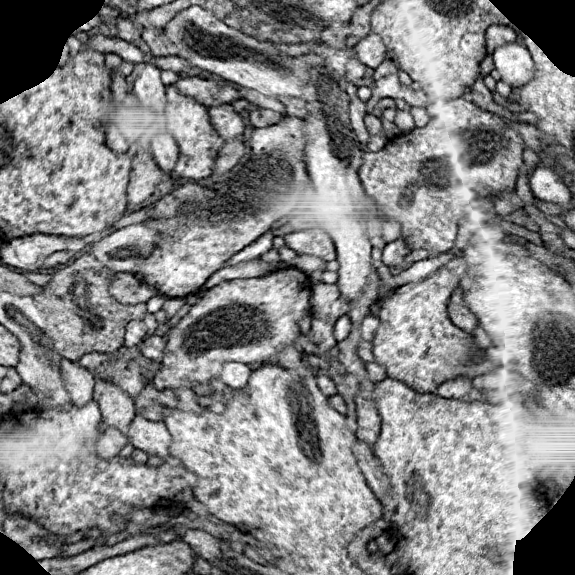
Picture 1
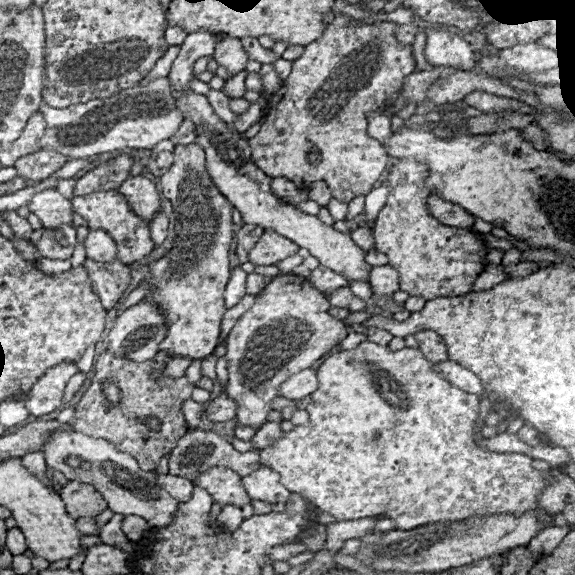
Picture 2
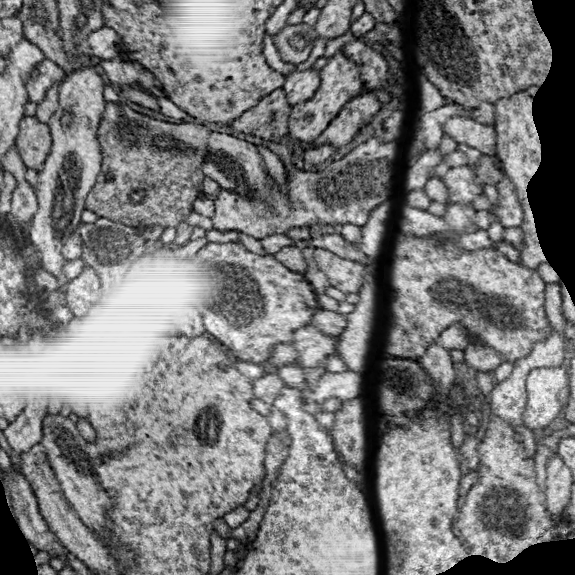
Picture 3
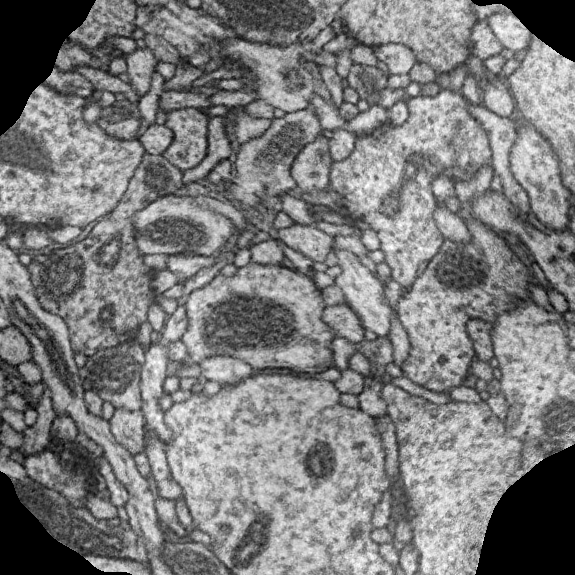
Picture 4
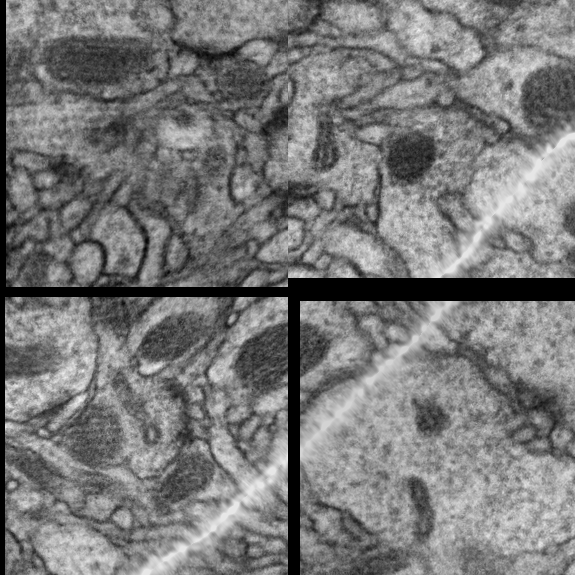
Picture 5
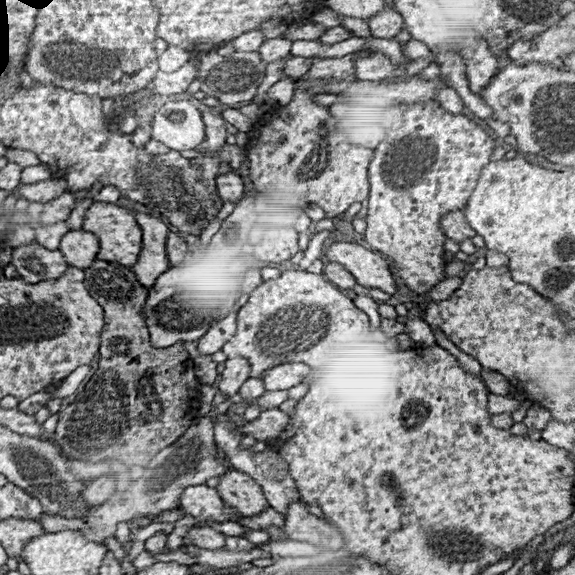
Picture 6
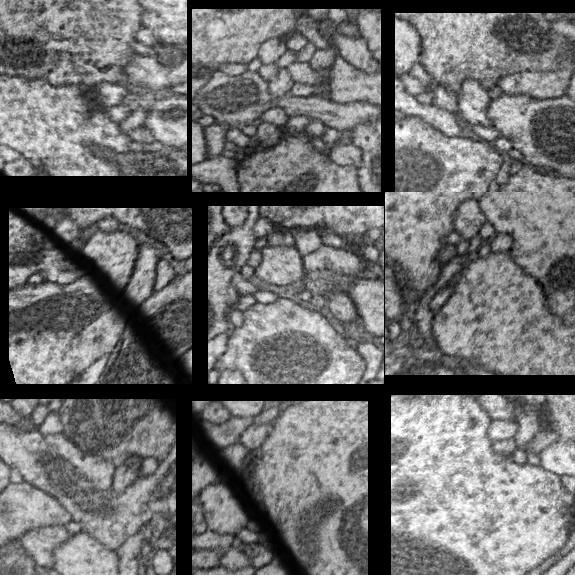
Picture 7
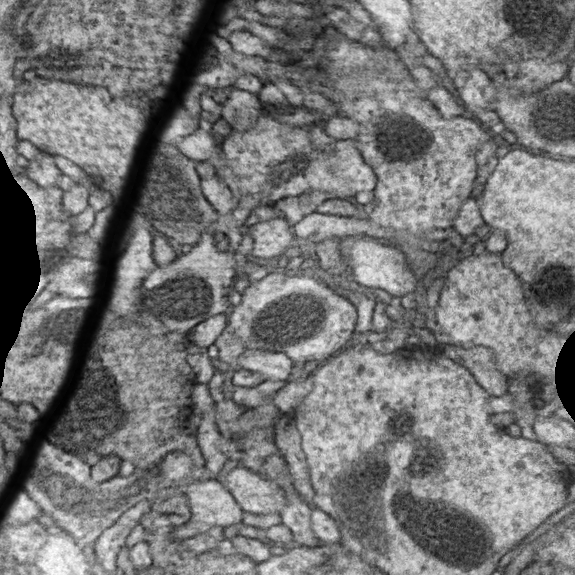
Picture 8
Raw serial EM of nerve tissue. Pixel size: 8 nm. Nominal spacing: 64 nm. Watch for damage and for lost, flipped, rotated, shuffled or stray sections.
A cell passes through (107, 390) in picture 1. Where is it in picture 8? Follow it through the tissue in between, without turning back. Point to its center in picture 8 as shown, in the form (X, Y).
(256, 495)

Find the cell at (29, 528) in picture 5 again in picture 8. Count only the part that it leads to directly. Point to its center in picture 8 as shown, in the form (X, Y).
(24, 539)

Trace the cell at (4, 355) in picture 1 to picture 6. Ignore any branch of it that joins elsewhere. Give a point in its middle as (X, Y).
(101, 489)

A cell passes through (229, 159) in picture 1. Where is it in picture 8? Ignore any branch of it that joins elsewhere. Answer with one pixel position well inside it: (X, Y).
(165, 254)

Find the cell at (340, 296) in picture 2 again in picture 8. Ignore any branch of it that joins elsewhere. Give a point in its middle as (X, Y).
(328, 252)

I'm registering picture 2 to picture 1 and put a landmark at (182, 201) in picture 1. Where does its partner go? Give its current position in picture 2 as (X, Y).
(148, 278)

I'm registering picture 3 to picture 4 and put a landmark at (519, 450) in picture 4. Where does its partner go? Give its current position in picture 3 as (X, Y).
(370, 570)

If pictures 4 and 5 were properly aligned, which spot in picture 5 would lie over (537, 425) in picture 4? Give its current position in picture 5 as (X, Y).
(568, 237)

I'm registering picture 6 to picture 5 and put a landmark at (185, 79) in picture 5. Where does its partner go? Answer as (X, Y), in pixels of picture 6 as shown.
(173, 76)

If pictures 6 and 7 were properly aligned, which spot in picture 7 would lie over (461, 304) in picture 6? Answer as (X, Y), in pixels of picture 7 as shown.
(463, 307)

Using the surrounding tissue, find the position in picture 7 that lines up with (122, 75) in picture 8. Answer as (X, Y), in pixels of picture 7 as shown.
(65, 60)

